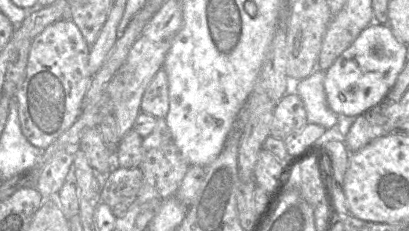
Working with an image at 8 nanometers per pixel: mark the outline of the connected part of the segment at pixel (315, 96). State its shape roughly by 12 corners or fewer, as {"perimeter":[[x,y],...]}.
{"perimeter":[[325,71],[292,81],[307,122],[327,130],[339,116],[327,103]]}

